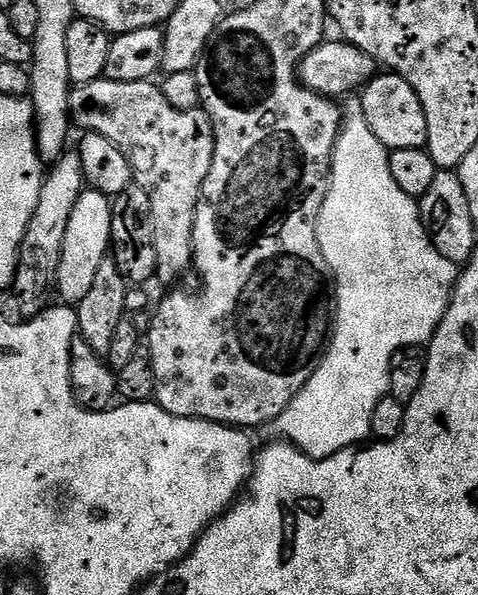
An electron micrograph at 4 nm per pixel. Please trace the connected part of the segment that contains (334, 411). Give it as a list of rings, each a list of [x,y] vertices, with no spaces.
[[[350,102],[354,103],[345,104],[342,131],[338,134],[338,140],[334,146],[334,163],[330,166],[330,194],[327,195],[318,218],[320,249],[324,253],[324,261],[328,261],[332,283],[336,288],[336,322],[333,324],[328,346],[323,354],[322,362],[318,364],[316,373],[312,373],[308,385],[304,385],[304,389],[300,389],[300,393],[296,393],[296,397],[286,406],[284,413],[280,413],[280,417],[276,417],[272,424],[272,430],[278,434],[275,436],[279,440],[293,443],[295,447],[313,459],[327,459],[340,453],[346,447],[357,447],[365,440],[362,438],[367,438],[370,435],[372,409],[376,409],[376,405],[380,405],[380,401],[387,398],[390,389],[392,357],[397,351],[405,347],[422,347],[429,344],[430,338],[434,336],[444,317],[444,313],[450,308],[450,297],[454,294],[454,287],[458,283],[460,274],[459,264],[448,261],[448,257],[444,257],[432,245],[430,234],[426,232],[426,226],[422,220],[422,208],[419,200],[415,196],[404,193],[404,189],[400,189],[400,185],[396,185],[396,177],[392,177],[392,169],[390,168],[391,152],[387,151],[380,141],[376,141],[376,133],[372,133],[372,129],[368,129],[368,121],[364,121],[361,102]]]

